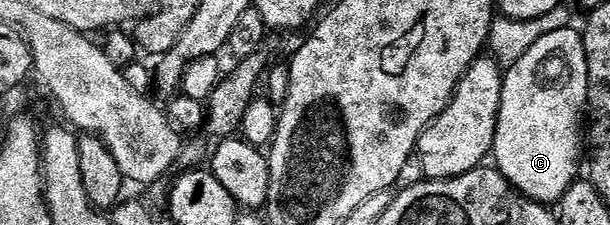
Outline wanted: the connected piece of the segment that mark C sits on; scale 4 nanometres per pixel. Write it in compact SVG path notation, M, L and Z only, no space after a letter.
M566 28L556 30L555 32L547 32L547 36L543 36L539 40L535 40L535 44L531 44L531 48L527 48L527 52L523 52L523 56L514 66L508 67L504 71L503 81L501 84L501 107L497 113L497 131L495 132L495 140L493 141L493 149L491 158L496 169L507 179L519 193L525 197L535 200L536 202L544 202L546 204L560 203L561 197L567 192L567 188L571 188L571 184L578 181L577 165L583 162L583 115L586 113L589 104L589 85L587 84L587 56L585 55L585 40L580 29Z

